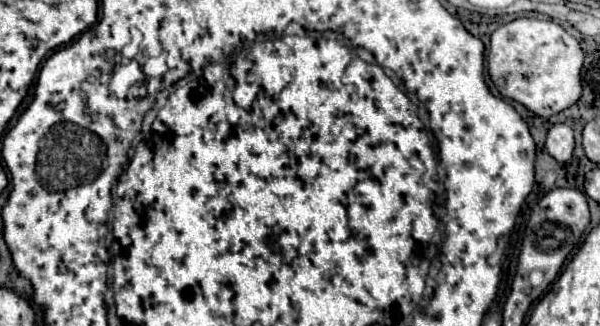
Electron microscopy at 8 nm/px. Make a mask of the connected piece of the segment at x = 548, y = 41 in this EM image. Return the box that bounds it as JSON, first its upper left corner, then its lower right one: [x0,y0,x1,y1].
[488,18,584,118]

